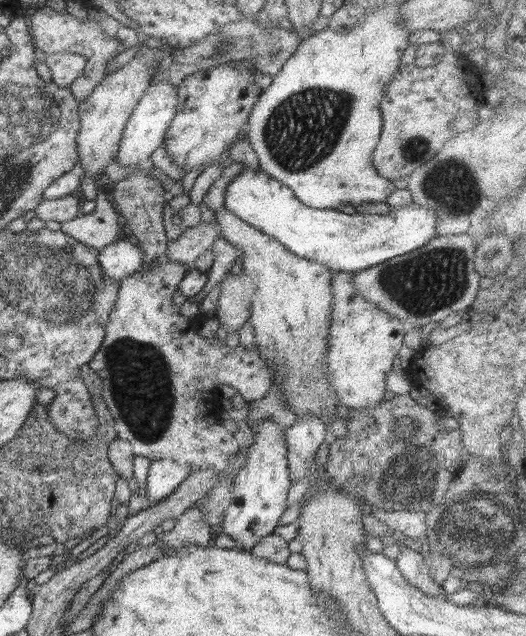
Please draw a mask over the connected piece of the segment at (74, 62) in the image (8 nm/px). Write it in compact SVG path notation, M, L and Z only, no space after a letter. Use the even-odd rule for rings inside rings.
M53 53L45 57L50 68L52 82L61 88L71 86L81 76L86 65L86 58L70 53Z

